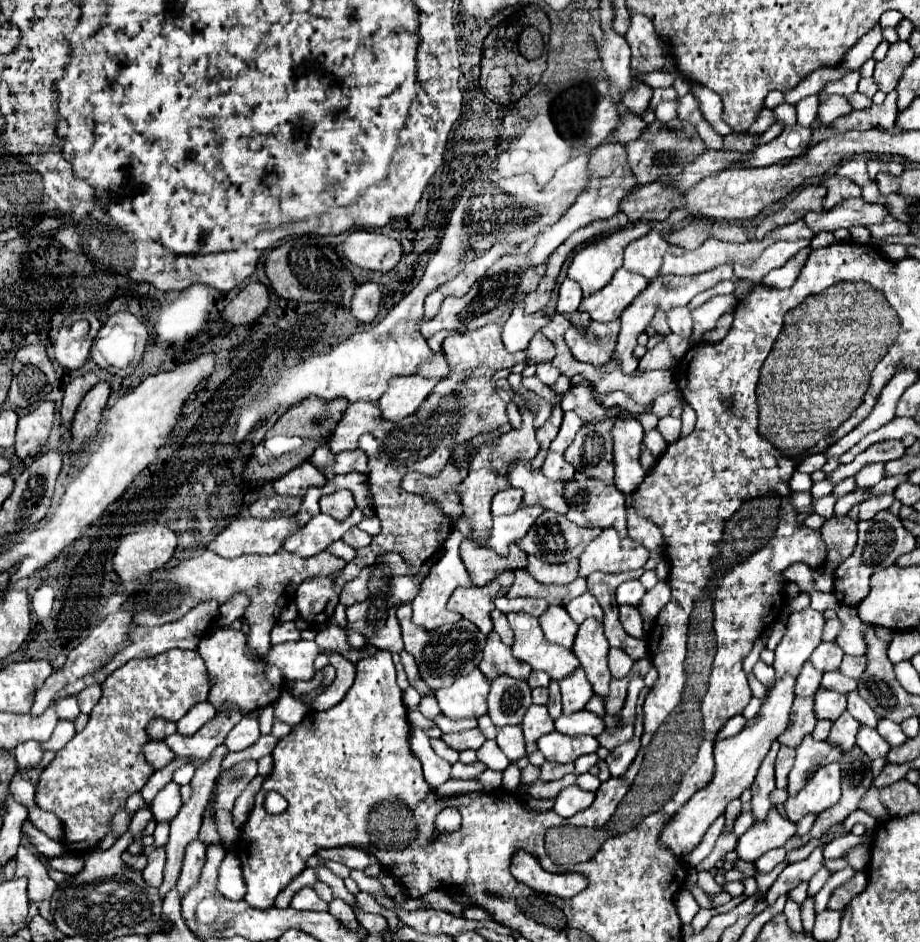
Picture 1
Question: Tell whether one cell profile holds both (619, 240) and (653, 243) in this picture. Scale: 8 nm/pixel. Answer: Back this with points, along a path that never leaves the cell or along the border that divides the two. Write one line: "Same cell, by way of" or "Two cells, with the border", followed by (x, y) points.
Two cells, with the border (622, 268), (622, 266), (624, 265), (625, 247), (628, 247), (629, 243), (632, 243), (635, 239), (648, 235), (649, 231), (652, 228)

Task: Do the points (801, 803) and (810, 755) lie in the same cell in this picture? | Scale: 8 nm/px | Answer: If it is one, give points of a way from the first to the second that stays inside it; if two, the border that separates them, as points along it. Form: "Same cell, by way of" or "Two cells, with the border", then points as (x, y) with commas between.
Two cells, with the border (788, 796), (795, 796), (819, 767), (839, 762)

